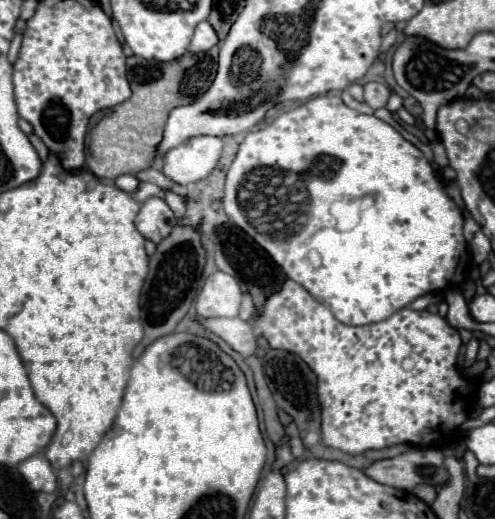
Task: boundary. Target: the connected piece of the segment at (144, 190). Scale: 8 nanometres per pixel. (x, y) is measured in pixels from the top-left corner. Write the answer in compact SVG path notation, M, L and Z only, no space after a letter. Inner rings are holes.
M140 181L140 185L138 185L138 189L134 191L134 193L130 193L138 203L144 203L148 197L152 197L152 195L156 195L156 197L164 197L164 193L162 193L162 189L158 187L158 185L154 185L154 183L146 183L146 181Z

